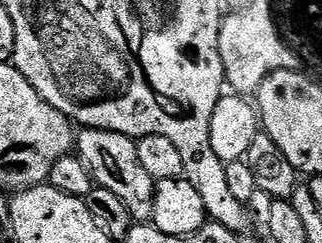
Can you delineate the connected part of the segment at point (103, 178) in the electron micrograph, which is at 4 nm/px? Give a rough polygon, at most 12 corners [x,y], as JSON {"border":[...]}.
{"border":[[86,128],[74,148],[99,187],[151,221],[157,181],[133,137]]}

